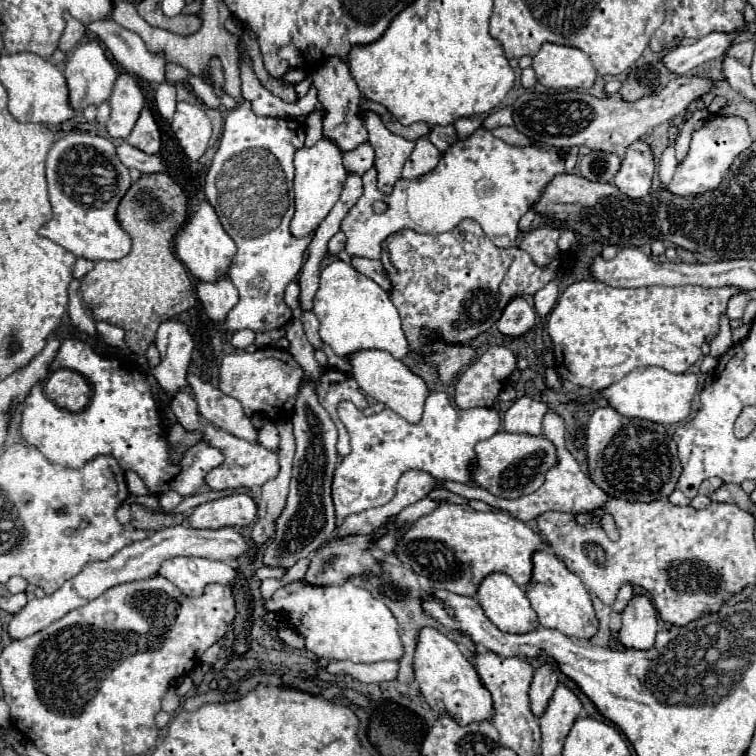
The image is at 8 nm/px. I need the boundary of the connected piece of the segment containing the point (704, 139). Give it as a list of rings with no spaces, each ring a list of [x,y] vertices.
[[[713,117],[711,121],[707,121],[703,129],[693,133],[689,155],[677,167],[675,177],[669,183],[669,191],[687,197],[687,195],[697,195],[715,189],[721,183],[727,169],[731,167],[731,163],[735,161],[735,157],[743,153],[751,143],[753,141],[749,137],[747,123],[741,117]]]

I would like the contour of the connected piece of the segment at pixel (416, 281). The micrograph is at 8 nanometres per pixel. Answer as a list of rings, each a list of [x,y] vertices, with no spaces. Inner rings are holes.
[[[465,219],[453,231],[441,235],[419,235],[411,229],[393,233],[381,245],[381,263],[391,281],[389,297],[403,321],[403,333],[409,341],[409,353],[419,359],[425,359],[423,345],[427,345],[427,341],[447,341],[447,345],[467,345],[481,333],[489,331],[503,315],[503,309],[507,307],[507,301],[511,301],[511,297],[533,295],[547,281],[557,277],[557,271],[561,271],[563,267],[563,255],[559,253],[557,257],[553,257],[551,263],[543,269],[535,267],[525,251],[515,247],[511,249],[495,247],[487,239],[477,221]]]

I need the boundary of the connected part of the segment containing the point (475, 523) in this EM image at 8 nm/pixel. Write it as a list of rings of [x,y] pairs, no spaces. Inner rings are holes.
[[[441,503],[433,513],[419,517],[397,539],[395,555],[415,571],[427,577],[435,589],[447,589],[457,595],[473,597],[481,579],[493,571],[507,573],[519,587],[531,579],[531,555],[547,545],[523,521],[505,511],[481,513],[469,505]]]

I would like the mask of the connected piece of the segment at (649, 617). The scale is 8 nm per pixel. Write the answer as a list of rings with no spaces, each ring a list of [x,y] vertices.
[[[643,593],[635,595],[623,609],[623,625],[619,641],[631,649],[651,649],[657,635],[657,611],[651,599]]]

